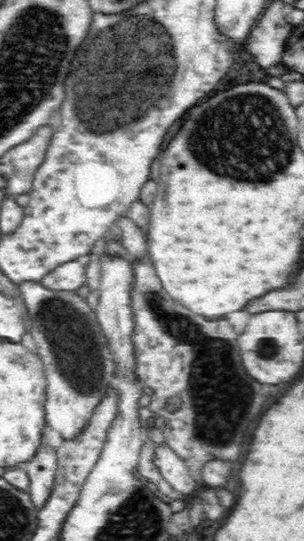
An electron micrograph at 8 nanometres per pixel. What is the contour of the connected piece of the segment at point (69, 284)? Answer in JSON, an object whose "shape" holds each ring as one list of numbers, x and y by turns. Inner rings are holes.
{"shape":[[77,260,70,261,47,273,38,283,50,291,76,292,85,284,85,267]]}

